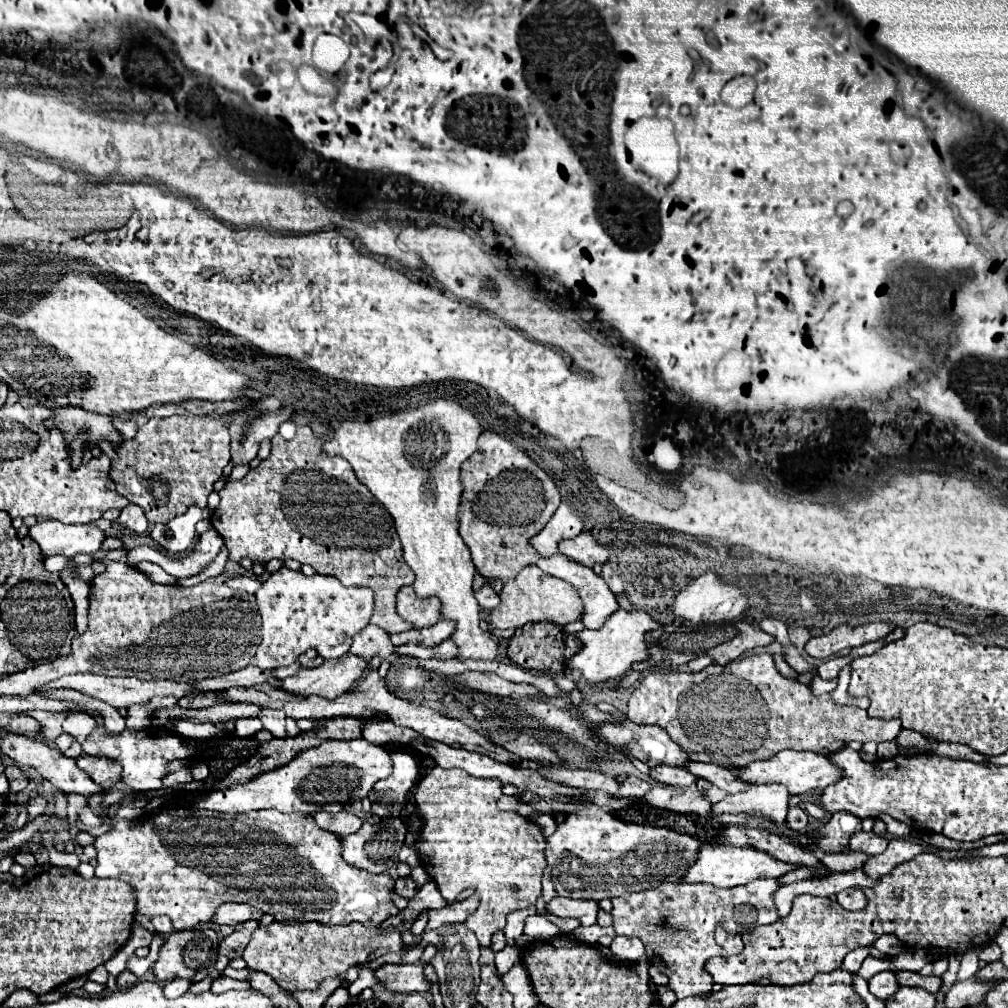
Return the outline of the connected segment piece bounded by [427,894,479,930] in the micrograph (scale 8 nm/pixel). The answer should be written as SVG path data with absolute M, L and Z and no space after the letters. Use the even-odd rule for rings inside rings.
M473 894L467 900L461 900L457 904L439 908L439 910L429 910L429 922L427 930L439 928L441 924L453 924L453 922L465 922L467 916L471 916L479 906L479 896Z

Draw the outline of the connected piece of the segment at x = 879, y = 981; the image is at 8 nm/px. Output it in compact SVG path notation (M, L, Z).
M879 972L875 974L871 980L869 980L869 992L875 994L877 998L891 998L895 992L899 990L899 984L897 984L897 978L893 972Z

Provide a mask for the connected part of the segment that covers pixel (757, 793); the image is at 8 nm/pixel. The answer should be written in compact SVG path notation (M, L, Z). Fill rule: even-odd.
M751 784L745 792L731 794L719 804L713 804L713 814L761 814L783 824L789 808L791 792L781 784Z

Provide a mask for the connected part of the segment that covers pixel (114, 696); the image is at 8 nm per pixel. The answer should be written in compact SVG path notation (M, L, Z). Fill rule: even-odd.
M89 672L83 674L73 674L73 676L63 676L61 678L61 688L71 688L77 690L85 696L91 698L99 698L115 708L127 708L131 704L147 704L153 696L175 696L175 698L183 698L183 696L191 696L193 690L189 684L177 684L171 680L137 680L137 678L109 678L109 676L95 676Z

